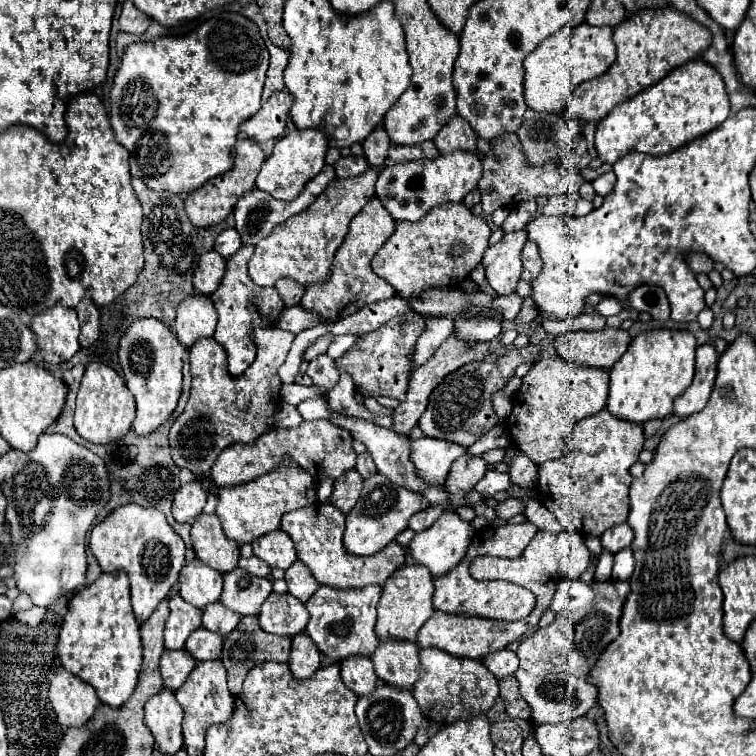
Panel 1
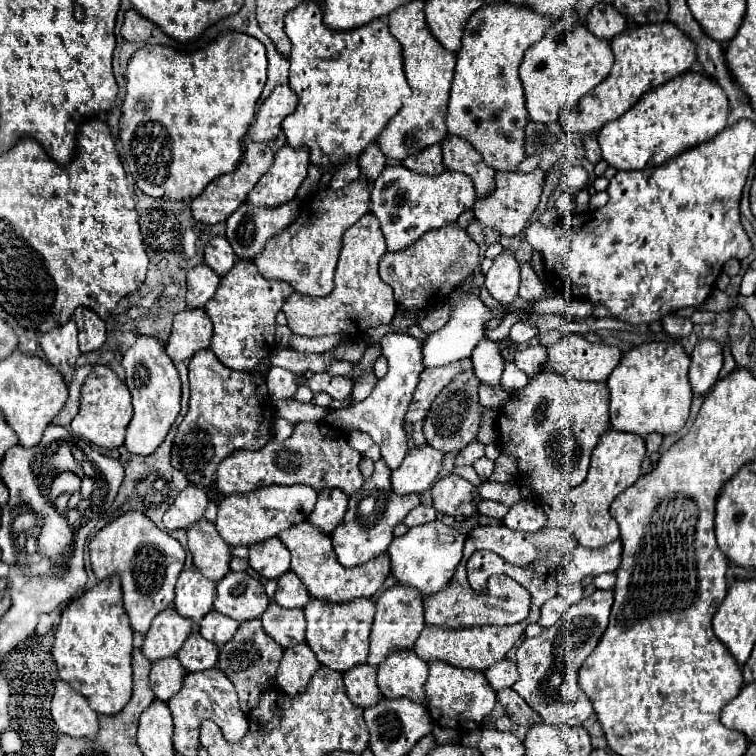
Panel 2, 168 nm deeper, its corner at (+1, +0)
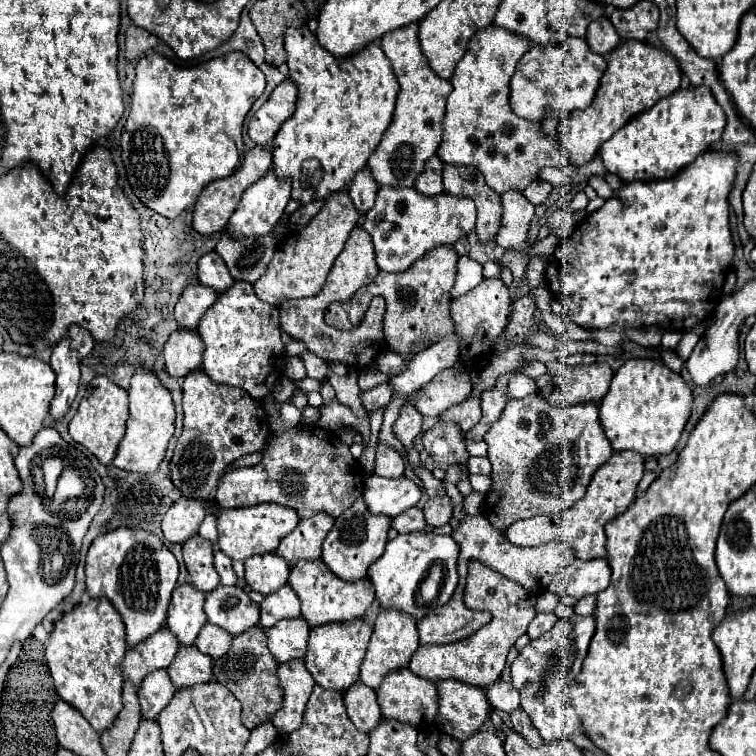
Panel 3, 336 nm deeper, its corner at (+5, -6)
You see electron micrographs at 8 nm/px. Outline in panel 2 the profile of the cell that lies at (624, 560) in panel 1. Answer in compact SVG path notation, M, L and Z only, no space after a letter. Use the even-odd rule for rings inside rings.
M613 571L613 573L597 575L597 577L593 579L593 583L595 583L597 589L613 589L613 585L615 585L615 571Z

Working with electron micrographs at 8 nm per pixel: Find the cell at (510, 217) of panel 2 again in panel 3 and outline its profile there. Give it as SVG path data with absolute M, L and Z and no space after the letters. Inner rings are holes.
M507 191L505 195L501 195L501 201L503 201L503 219L501 219L501 231L497 233L495 241L505 249L519 251L519 255L525 261L531 261L533 257L553 255L555 247L559 245L557 235L551 235L549 243L545 243L545 239L529 243L529 225L535 207L523 197L523 193Z

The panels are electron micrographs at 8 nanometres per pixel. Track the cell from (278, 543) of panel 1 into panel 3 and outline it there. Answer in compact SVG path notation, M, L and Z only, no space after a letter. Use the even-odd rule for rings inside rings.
M275 553L255 555L253 559L245 559L245 581L253 591L261 595L271 595L279 591L289 577L291 569L285 559Z

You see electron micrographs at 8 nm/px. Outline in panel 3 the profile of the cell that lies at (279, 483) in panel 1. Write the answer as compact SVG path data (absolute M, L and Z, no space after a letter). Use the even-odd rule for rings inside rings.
M273 503L251 505L251 507L241 507L241 509L223 509L217 519L219 549L229 559L241 559L241 561L253 555L273 553L279 547L281 539L285 539L297 527L297 523L299 523L299 517L293 509L273 505Z

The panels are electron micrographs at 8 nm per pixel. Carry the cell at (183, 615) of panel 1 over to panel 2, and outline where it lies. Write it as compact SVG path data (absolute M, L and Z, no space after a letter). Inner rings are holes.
M175 607L163 609L155 619L151 629L145 633L143 653L149 661L177 655L183 641L193 631L193 621L175 611Z

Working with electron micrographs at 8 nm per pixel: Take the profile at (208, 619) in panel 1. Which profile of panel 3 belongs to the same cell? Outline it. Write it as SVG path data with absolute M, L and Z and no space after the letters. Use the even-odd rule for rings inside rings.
M205 623L195 639L195 647L201 653L209 655L211 659L219 659L229 651L231 641L233 641L233 637L225 635L225 631L221 631L221 627L213 627L211 623Z

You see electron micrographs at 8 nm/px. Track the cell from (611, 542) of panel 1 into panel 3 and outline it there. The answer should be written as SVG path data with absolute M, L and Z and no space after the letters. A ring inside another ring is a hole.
M575 559L553 577L549 591L555 593L557 597L569 595L581 599L585 595L595 595L603 591L607 585L609 585L609 565L605 563L605 559L595 561Z

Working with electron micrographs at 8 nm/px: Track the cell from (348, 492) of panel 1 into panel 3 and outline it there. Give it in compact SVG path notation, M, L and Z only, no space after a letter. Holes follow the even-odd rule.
M317 513L311 519L303 519L277 547L277 555L283 557L291 567L297 561L319 561L321 559L321 543L325 535L331 531L333 519L329 515Z

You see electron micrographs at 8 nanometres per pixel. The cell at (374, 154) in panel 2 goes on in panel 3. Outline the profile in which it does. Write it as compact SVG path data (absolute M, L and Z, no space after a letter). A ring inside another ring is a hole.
M365 167L365 171L361 171L361 175L357 175L357 179L353 179L353 183L349 185L349 197L355 205L355 209L359 211L359 215L365 215L373 203L375 203L375 193L377 193L377 183L373 183L373 175L369 175L369 169Z

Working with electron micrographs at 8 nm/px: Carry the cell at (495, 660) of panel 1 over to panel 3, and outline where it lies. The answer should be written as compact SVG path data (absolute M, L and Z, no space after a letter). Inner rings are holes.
M501 679L487 689L487 699L491 707L505 713L513 713L515 709L519 709L519 691L511 683L503 683Z

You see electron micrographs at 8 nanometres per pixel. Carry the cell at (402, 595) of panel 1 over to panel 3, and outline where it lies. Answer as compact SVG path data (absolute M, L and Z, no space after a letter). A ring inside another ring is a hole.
M381 609L379 617L375 621L375 627L373 627L373 635L371 635L371 641L367 647L365 661L361 665L359 681L371 689L377 689L387 673L409 665L409 659L415 653L415 647L419 647L419 637L417 637L417 627L415 627L413 619L409 619L409 615L399 613L399 611Z

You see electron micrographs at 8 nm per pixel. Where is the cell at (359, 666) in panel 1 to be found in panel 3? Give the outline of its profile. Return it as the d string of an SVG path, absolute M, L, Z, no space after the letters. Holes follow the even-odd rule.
M355 683L355 687L349 687L343 693L343 697L347 705L347 715L353 721L353 725L363 733L371 733L381 721L375 691L365 687L363 683Z

